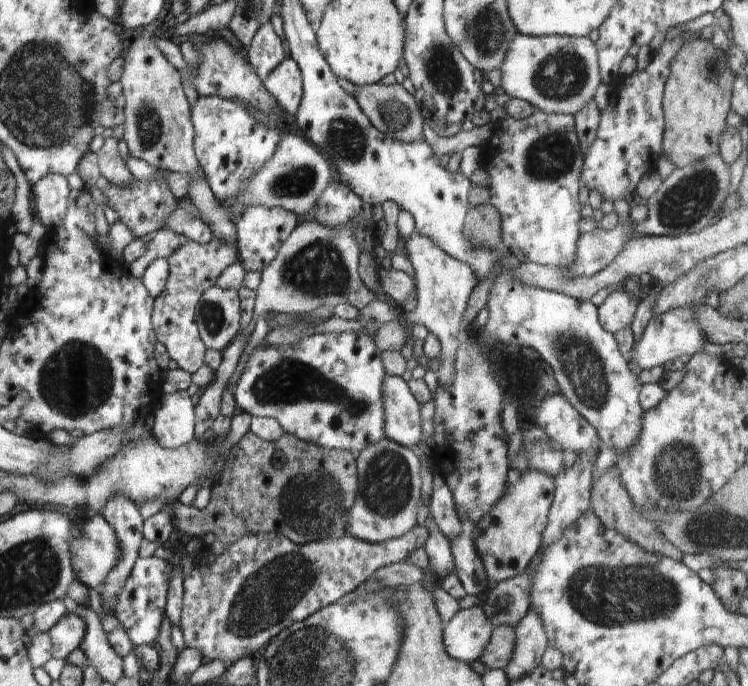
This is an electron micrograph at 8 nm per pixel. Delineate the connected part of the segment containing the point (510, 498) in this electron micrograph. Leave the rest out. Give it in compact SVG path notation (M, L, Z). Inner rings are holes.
M528 469L518 482L505 486L503 495L489 513L469 527L470 537L490 581L505 581L527 569L531 558L541 548L554 489L554 479L547 472Z

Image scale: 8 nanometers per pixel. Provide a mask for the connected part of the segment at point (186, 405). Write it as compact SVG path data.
M166 390L154 410L151 434L167 449L195 438L195 405L187 391Z

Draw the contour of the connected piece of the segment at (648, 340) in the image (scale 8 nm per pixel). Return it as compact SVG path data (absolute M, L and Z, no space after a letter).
M678 307L664 312L664 314L654 316L643 330L640 340L633 344L631 350L631 360L639 369L644 370L662 366L668 360L689 359L702 352L702 345L707 343L700 327L695 321L695 310L698 307Z

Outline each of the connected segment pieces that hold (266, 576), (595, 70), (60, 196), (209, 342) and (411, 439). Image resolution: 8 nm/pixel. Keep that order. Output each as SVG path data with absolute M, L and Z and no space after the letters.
M418 524L414 525L406 534L403 534L397 539L392 539L386 543L371 543L359 538L354 538L350 534L345 534L340 538L325 538L317 541L310 541L303 545L294 544L289 538L276 533L258 533L245 534L233 544L227 545L226 549L220 555L216 555L216 559L210 565L193 566L191 571L183 577L183 605L181 610L181 619L179 622L180 630L186 647L198 649L206 660L220 660L224 666L229 667L234 664L239 658L252 657L254 652L258 652L260 648L264 648L281 630L288 628L295 622L303 621L312 613L320 610L320 608L338 602L339 598L350 591L356 590L362 583L372 578L374 572L381 566L389 565L392 562L400 560L408 560L411 552L415 551L420 546L424 546L428 538L429 530Z
M516 33L500 67L501 86L511 98L525 100L535 110L574 116L595 95L601 83L597 48L589 37L528 36Z
M56 173L45 174L37 180L31 188L36 202L35 219L48 229L59 225L66 212L71 189L67 178Z
M214 284L202 293L195 310L195 321L200 338L206 348L213 348L216 352L222 352L230 344L240 328L241 312L240 299L238 299L236 289L223 289Z
M386 375L382 381L382 406L385 416L385 437L405 447L415 444L421 445L420 441L420 406L416 402L407 382L396 375Z

